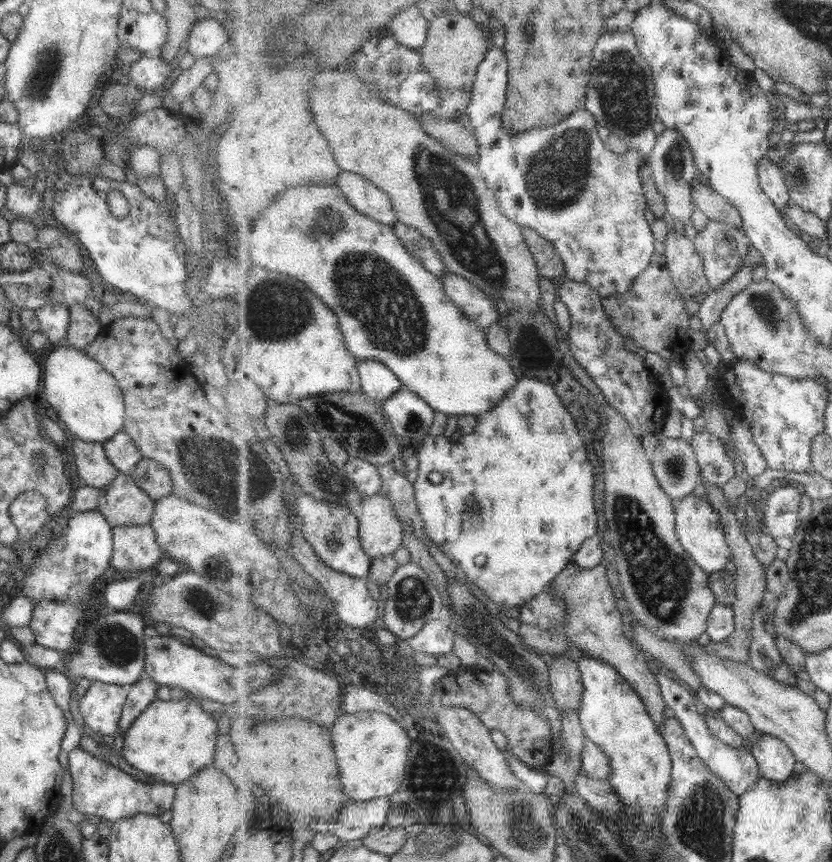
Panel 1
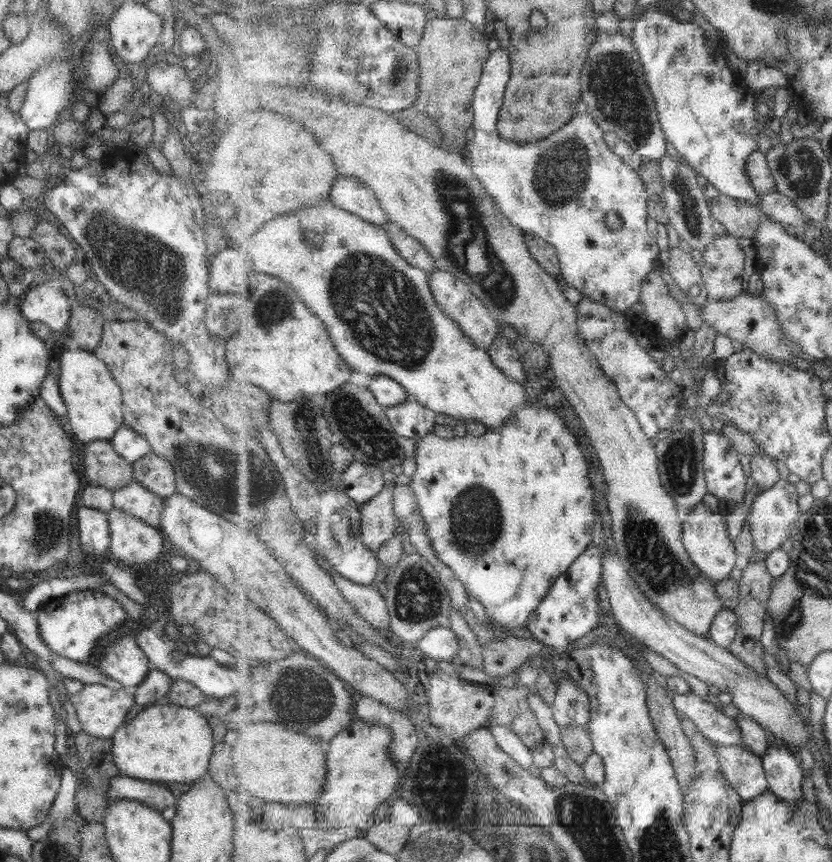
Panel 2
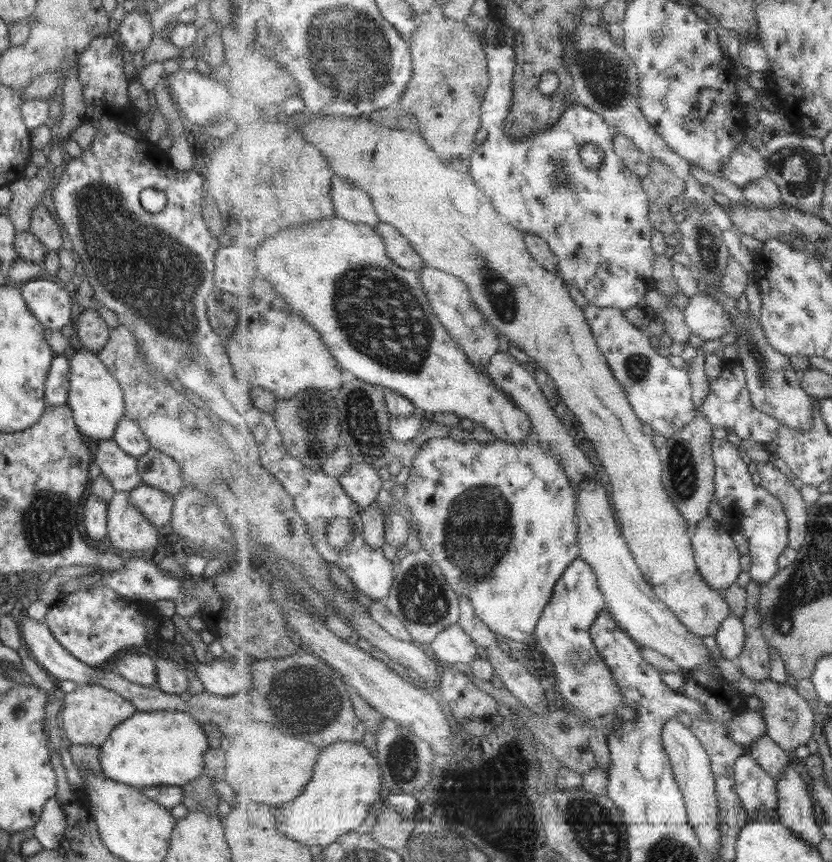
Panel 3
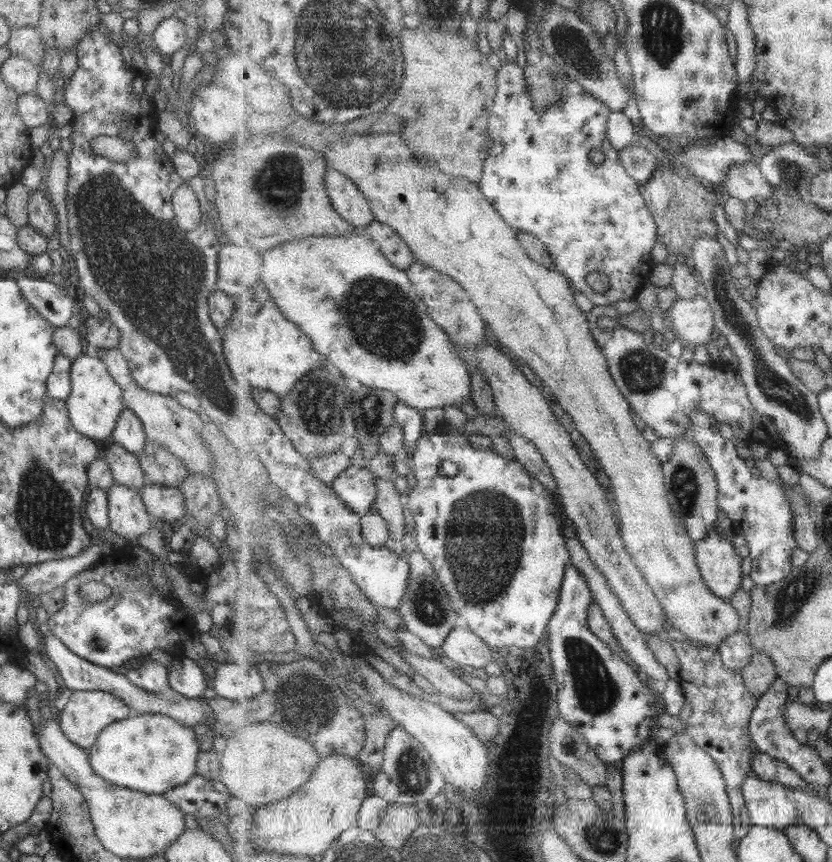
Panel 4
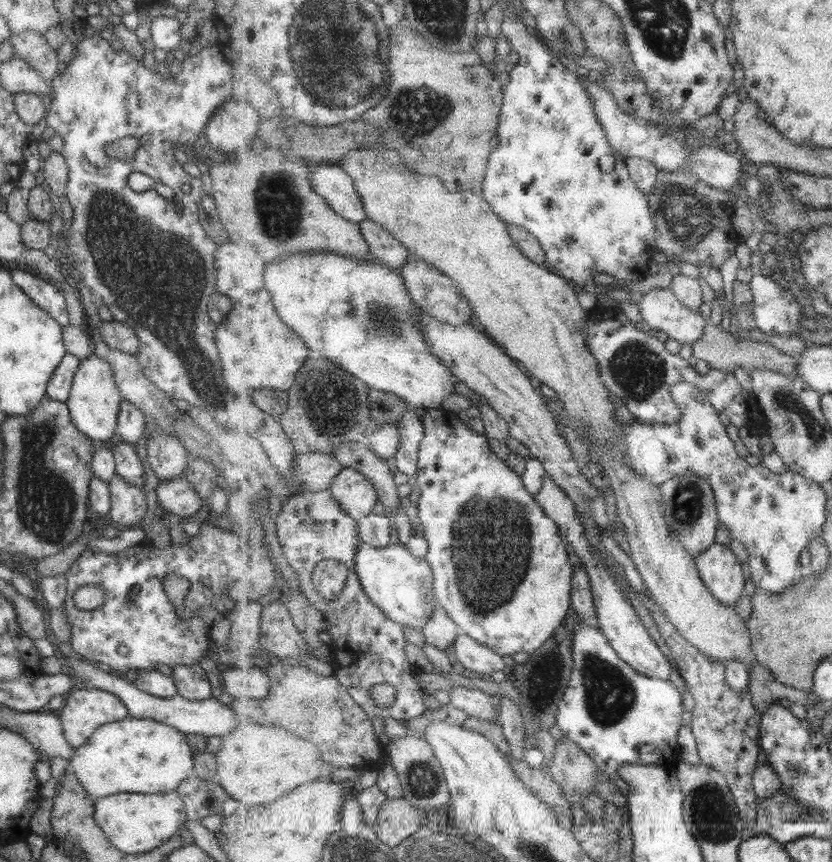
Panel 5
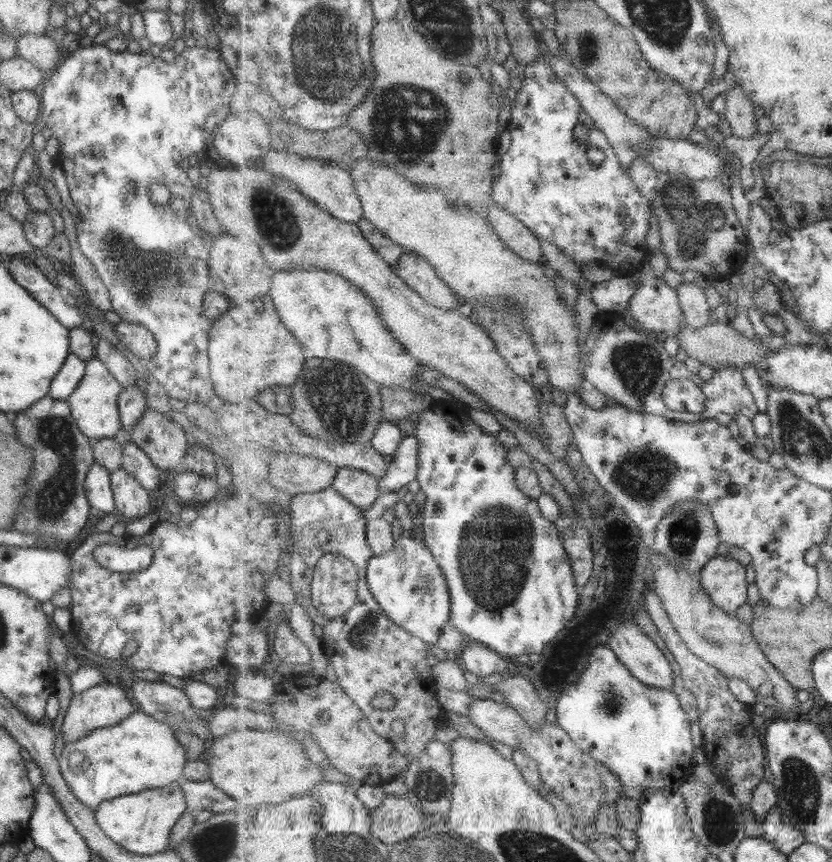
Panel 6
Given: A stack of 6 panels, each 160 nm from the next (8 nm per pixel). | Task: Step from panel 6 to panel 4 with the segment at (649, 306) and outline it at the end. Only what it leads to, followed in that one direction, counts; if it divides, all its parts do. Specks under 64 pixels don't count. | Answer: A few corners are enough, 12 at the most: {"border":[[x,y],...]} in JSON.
{"border":[[703,295],[677,298],[666,315],[691,349],[715,337],[716,318]]}

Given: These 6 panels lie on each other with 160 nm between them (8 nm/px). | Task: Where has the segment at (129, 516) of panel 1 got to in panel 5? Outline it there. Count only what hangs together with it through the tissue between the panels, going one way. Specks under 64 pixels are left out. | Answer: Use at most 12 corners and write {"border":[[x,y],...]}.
{"border":[[182,477],[158,483],[158,508],[171,521],[203,505]]}

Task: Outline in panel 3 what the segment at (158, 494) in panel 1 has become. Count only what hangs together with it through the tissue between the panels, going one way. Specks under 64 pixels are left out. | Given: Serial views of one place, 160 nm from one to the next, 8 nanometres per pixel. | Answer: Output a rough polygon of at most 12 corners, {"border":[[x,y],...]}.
{"border":[[153,447],[136,459],[141,483],[169,496],[183,488],[178,464]]}

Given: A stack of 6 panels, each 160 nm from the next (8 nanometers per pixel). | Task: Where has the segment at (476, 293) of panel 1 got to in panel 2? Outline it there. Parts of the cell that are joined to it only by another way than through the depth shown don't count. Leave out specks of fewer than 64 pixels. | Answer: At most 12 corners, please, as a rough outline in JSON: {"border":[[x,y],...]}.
{"border":[[430,273],[437,305],[485,350],[499,324],[460,277]]}

